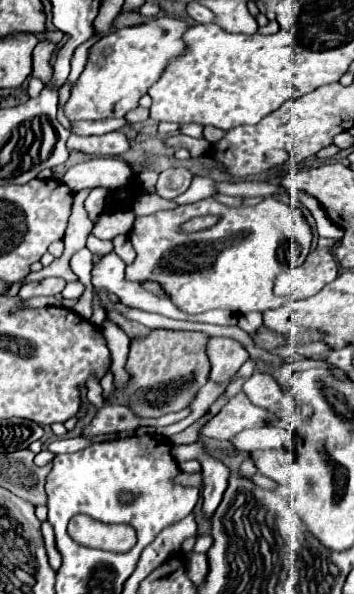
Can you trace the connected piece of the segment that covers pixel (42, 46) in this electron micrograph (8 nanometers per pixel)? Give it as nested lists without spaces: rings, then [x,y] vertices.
[[[39,42],[37,50],[35,50],[35,60],[33,60],[33,76],[41,78],[45,84],[49,82],[51,78],[51,64],[49,64],[49,56],[51,52],[49,50],[55,50],[57,46],[55,44],[49,44],[49,42]]]

